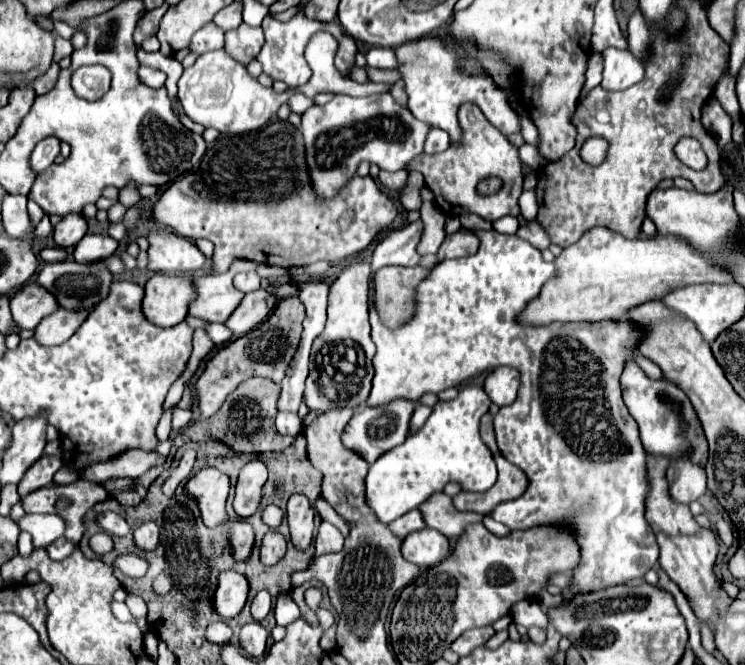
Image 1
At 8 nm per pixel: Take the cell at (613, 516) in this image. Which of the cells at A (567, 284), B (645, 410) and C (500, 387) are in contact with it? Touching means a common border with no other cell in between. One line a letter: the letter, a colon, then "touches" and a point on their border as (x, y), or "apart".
A: touches (556, 320)
B: touches (627, 407)
C: touches (519, 380)

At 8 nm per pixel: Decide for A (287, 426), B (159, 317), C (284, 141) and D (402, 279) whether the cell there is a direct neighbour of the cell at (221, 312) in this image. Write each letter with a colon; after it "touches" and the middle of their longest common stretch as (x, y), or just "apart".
A: apart
B: touches (192, 298)
C: touches (218, 273)
D: apart

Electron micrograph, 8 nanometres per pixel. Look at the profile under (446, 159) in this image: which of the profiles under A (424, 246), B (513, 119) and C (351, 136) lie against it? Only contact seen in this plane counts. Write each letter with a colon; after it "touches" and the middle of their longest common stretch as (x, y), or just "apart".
A: touches (439, 207)
B: touches (485, 118)
C: touches (413, 159)

